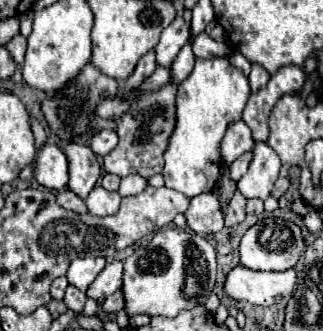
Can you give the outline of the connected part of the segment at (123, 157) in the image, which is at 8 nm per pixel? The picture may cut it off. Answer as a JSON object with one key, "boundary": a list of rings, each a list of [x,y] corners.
{"boundary":[[[167,84],[159,92],[147,92],[147,94],[141,92],[139,98],[133,102],[131,110],[125,112],[125,116],[115,118],[119,144],[115,146],[115,150],[111,150],[105,156],[103,168],[107,172],[117,174],[117,176],[127,176],[127,174],[137,172],[143,178],[151,178],[153,174],[159,174],[163,170],[165,144],[175,124],[175,88],[177,88],[175,84]]]}

